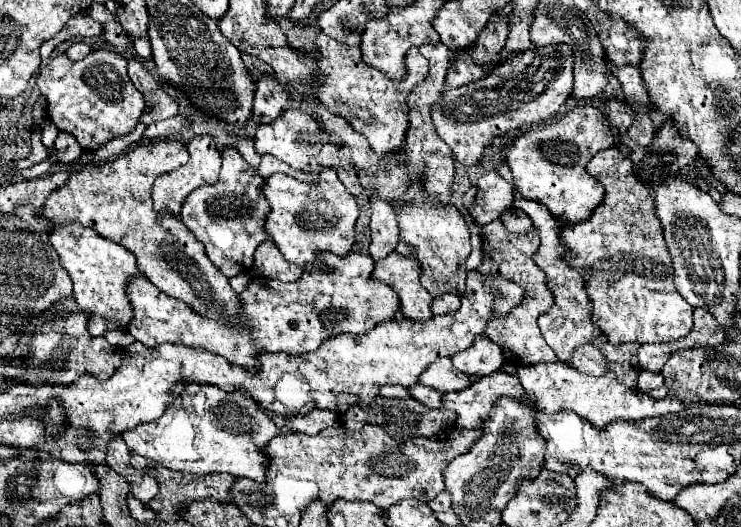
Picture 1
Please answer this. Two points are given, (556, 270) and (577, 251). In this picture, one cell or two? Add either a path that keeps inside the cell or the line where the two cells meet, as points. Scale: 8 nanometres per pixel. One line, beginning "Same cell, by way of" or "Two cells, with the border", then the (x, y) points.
Two cells, with the border (560, 224), (559, 239), (565, 246), (562, 260), (565, 260), (565, 263), (569, 264), (570, 268), (581, 273), (584, 279), (584, 288), (588, 295)

